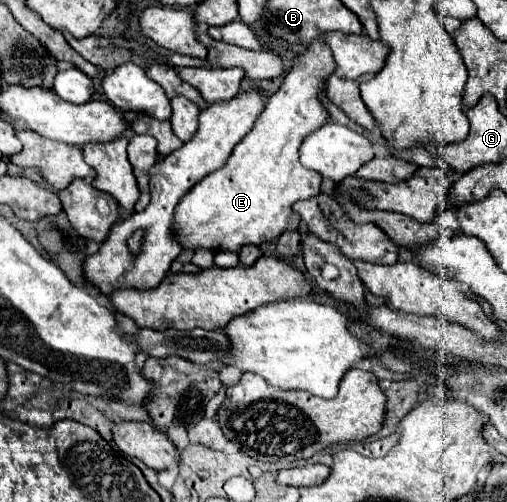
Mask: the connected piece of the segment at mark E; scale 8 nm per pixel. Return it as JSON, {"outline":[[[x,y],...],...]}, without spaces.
{"outline":[[[315,40],[293,60],[281,88],[269,98],[251,132],[235,146],[225,168],[203,178],[177,204],[173,232],[183,252],[193,254],[199,248],[239,252],[247,244],[259,246],[279,238],[285,230],[299,228],[299,214],[291,206],[321,192],[321,176],[299,162],[299,146],[307,134],[329,122],[319,92],[325,90],[333,70],[333,54],[323,40]]]}

